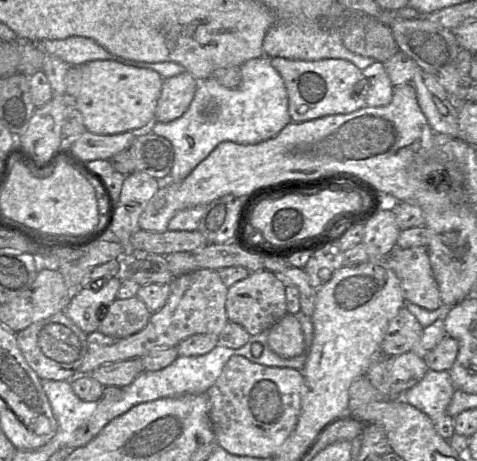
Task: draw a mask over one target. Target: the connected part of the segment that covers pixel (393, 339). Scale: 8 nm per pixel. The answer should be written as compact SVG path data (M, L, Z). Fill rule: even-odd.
M404 306L389 323L381 352L385 356L411 352L421 339L423 329L417 318Z

